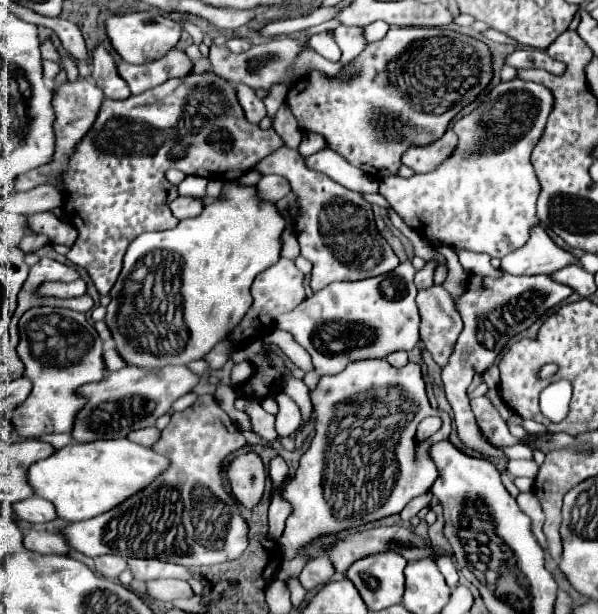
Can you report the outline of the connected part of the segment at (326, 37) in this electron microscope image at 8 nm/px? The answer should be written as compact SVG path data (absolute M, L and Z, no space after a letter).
M329 31L313 35L309 40L309 45L327 60L337 62L341 58L341 50Z

